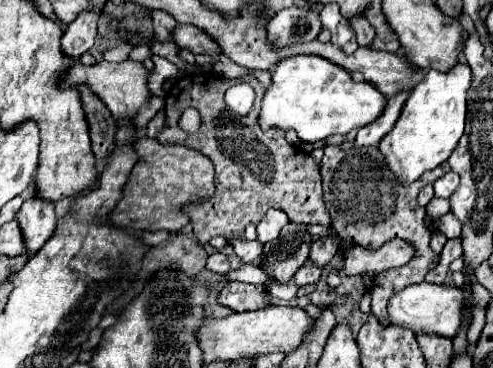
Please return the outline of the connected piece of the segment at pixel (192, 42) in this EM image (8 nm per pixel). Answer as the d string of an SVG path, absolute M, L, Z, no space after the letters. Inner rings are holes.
M178 24L176 32L172 32L172 40L180 48L190 50L192 54L208 54L212 58L220 54L218 44L208 34L204 34L200 28L190 26L190 24Z

